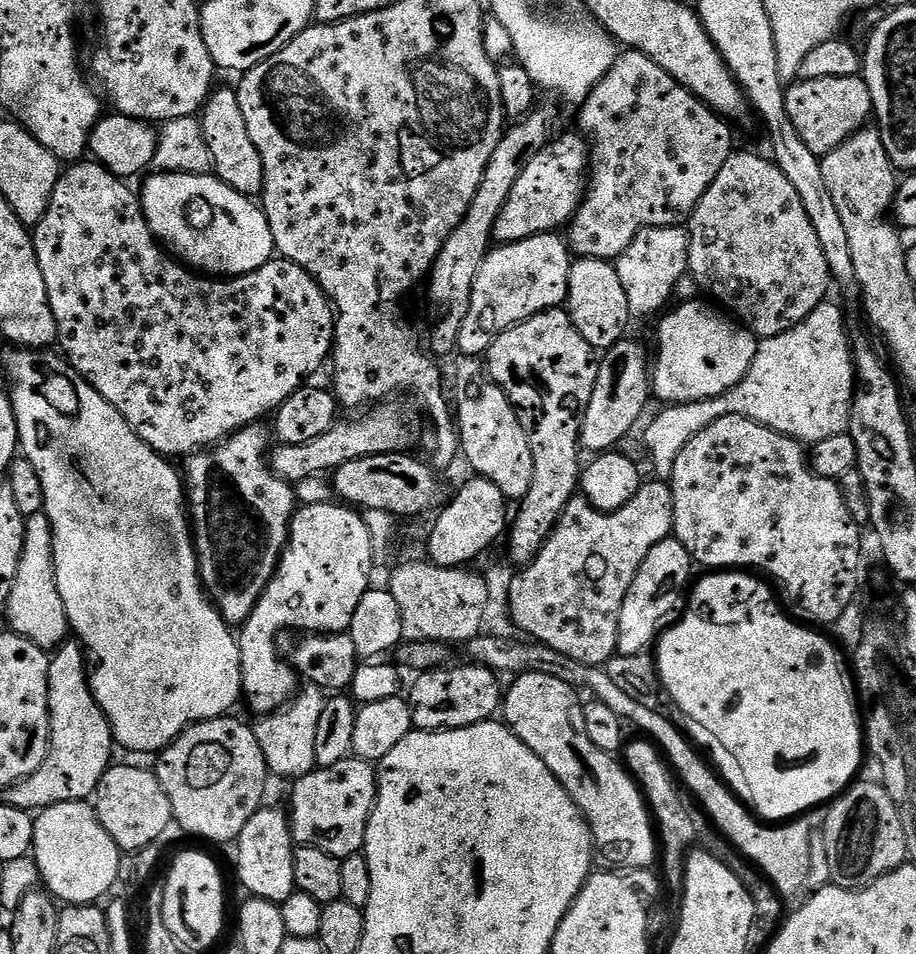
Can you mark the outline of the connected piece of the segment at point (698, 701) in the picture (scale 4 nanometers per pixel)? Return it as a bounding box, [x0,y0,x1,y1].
[654,571,866,822]

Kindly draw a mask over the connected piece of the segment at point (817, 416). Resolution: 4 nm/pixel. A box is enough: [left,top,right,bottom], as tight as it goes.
[642,304,856,477]

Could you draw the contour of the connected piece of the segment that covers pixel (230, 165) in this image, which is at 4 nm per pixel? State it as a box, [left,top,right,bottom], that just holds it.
[198,87,264,197]

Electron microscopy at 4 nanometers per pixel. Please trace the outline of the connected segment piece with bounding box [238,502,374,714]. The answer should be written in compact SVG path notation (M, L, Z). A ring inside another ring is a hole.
M340 502L303 505L293 515L288 529L288 542L280 557L280 566L272 581L260 596L254 610L248 615L238 632L240 642L240 665L242 666L242 696L257 714L267 714L283 709L298 692L297 673L287 659L280 660L276 639L287 628L305 628L308 634L344 634L349 631L351 619L363 595L370 589L368 579L372 576L372 542L370 530L366 530L363 515L355 507Z

